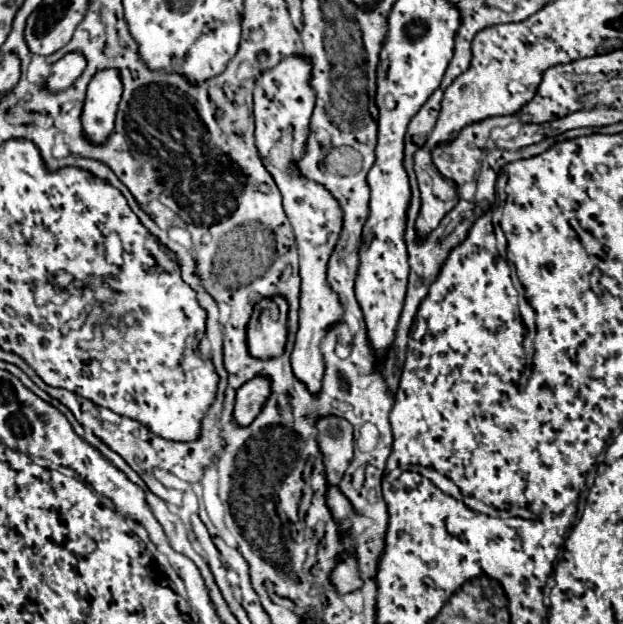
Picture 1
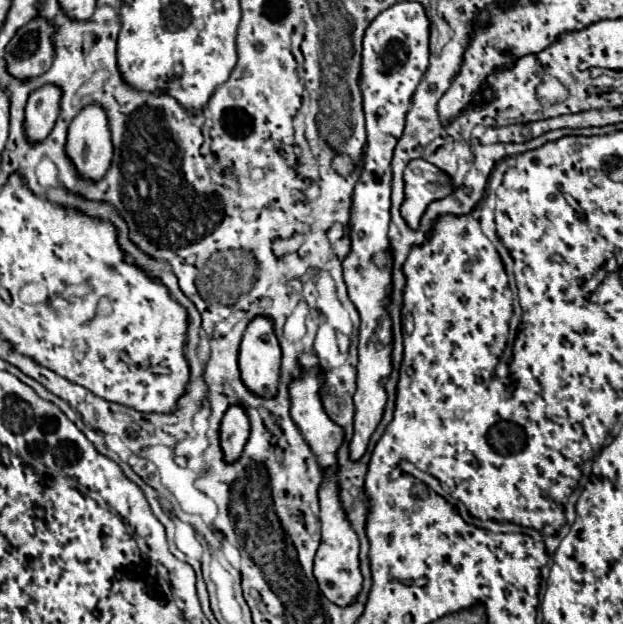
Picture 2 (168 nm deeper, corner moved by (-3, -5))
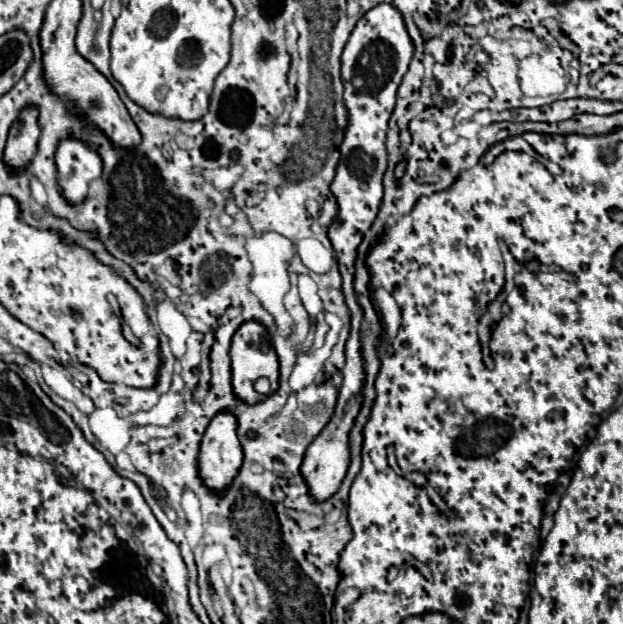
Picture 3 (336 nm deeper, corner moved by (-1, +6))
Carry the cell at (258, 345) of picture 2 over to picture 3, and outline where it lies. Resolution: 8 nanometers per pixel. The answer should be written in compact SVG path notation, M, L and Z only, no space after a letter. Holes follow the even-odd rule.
M259 321L243 323L237 329L237 333L233 335L233 341L231 341L231 371L233 371L233 391L245 403L259 403L259 401L265 399L263 395L259 395L253 389L253 383L259 377L267 377L271 381L271 391L277 391L277 387L279 387L277 353L275 353L273 345L271 345L271 335L269 335L267 327L261 325Z

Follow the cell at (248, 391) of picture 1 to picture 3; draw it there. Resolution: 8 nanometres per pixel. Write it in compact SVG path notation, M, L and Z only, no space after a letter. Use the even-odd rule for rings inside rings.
M231 411L217 413L201 441L199 475L207 487L221 491L239 473L243 449L237 439L237 417Z

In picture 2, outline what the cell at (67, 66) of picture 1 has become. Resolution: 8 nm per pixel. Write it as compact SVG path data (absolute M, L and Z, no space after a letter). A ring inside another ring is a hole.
M51 84L31 92L25 106L25 120L23 120L23 128L29 144L37 144L45 140L53 130L59 114L59 96L61 96L59 88Z

